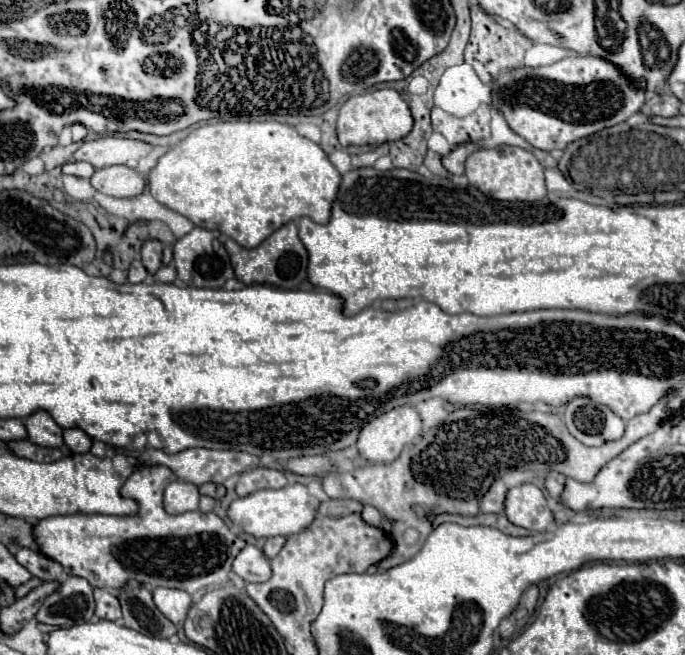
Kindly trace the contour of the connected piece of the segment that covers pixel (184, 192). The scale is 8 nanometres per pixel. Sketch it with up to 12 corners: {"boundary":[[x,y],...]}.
{"boundary":[[278,121],[202,125],[158,203],[246,249],[328,223],[340,173]]}

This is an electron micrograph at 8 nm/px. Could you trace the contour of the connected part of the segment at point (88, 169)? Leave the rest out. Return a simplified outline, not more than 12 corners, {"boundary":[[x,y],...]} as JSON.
{"boundary":[[70,161],[62,165],[62,173],[74,177],[94,175],[90,163]]}

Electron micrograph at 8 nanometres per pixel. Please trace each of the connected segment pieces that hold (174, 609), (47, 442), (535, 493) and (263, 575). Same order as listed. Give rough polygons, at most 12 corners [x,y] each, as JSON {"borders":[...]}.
{"borders":[[[158,587],[154,603],[174,625],[182,625],[192,597]],[[36,411],[24,425],[40,447],[62,447],[62,427]],[[532,483],[508,491],[506,517],[530,531],[546,531],[554,515]],[[254,545],[234,559],[232,571],[248,583],[272,577],[270,561]]]}

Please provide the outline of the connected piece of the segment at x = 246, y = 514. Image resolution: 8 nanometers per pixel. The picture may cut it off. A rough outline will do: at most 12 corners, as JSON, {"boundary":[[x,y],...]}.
{"boundary":[[286,485],[238,497],[228,517],[254,537],[306,529],[320,501]]}

